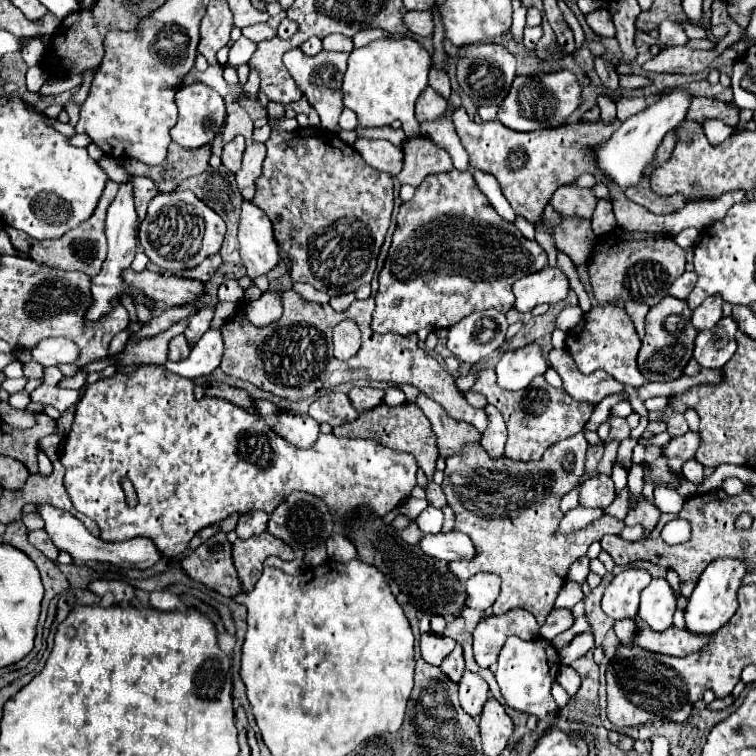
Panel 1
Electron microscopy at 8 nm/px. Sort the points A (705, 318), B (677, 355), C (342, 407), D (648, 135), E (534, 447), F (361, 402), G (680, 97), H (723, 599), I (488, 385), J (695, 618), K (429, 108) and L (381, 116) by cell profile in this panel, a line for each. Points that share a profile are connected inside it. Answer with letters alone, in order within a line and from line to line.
A
B
C
D G
E I
F
H J
K
L

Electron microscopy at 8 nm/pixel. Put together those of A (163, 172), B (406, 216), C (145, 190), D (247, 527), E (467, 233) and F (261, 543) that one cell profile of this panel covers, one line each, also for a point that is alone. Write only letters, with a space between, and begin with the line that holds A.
A
B E
C
D
F

